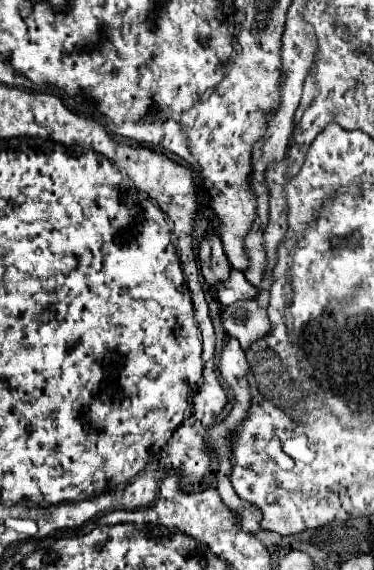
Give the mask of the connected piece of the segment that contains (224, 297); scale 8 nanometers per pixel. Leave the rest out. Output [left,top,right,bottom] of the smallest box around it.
[215,267,255,305]

